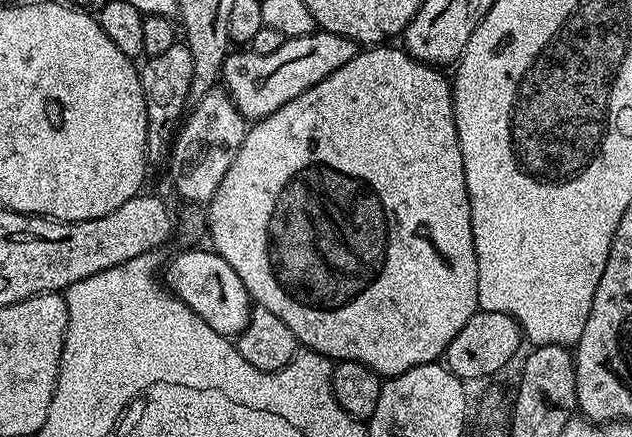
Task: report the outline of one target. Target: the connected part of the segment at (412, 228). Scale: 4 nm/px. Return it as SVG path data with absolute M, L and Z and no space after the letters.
M382 43L377 47L363 48L352 59L348 59L348 63L344 63L344 67L340 67L336 71L332 71L332 75L320 79L320 83L316 83L316 87L308 87L308 91L304 91L304 95L296 95L296 99L292 99L292 103L284 103L284 107L280 107L280 111L272 111L272 115L261 117L258 121L253 122L247 128L244 143L240 143L240 151L236 151L236 159L232 159L232 167L228 167L228 175L224 175L220 187L216 187L216 195L212 195L212 199L208 202L208 209L210 209L208 233L210 229L211 241L209 244L212 246L213 252L219 253L224 259L224 263L228 263L228 267L232 267L232 271L236 271L236 275L240 275L240 283L244 283L244 287L250 292L251 302L257 308L267 309L272 311L272 315L278 316L288 326L288 331L292 331L292 335L296 335L299 346L305 347L309 352L321 353L322 356L331 358L335 362L355 361L361 365L367 365L373 373L377 373L383 378L395 377L417 365L429 365L437 362L445 354L448 343L452 343L452 339L456 339L456 331L460 331L460 327L464 327L464 323L468 323L468 319L472 319L472 315L479 312L476 247L472 237L468 187L464 179L464 155L460 155L460 139L456 135L454 90L451 78L447 74L445 77L442 74L445 72L441 68L426 65L424 62L416 60L415 57L411 57L405 48L389 49L390 47L389 44Z

